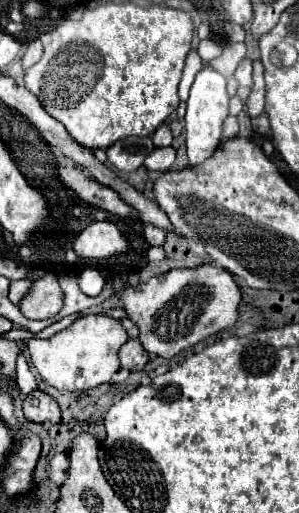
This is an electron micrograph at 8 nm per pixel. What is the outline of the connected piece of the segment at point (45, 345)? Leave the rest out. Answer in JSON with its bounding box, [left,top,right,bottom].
[27,314,129,390]

